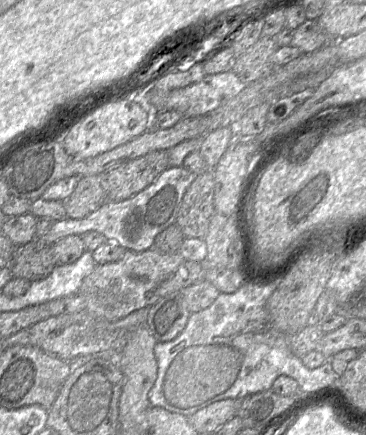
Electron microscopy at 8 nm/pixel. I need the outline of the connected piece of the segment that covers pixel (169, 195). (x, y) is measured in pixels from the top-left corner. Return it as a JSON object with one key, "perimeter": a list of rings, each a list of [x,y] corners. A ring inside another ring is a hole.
{"perimeter":[[[183,166],[168,167],[149,186],[123,201],[106,201],[97,210],[80,219],[64,218],[54,222],[40,240],[54,244],[68,235],[83,235],[88,231],[103,234],[108,242],[114,242],[126,250],[135,252],[154,248],[156,236],[176,218],[185,192],[200,173],[193,173]]]}

